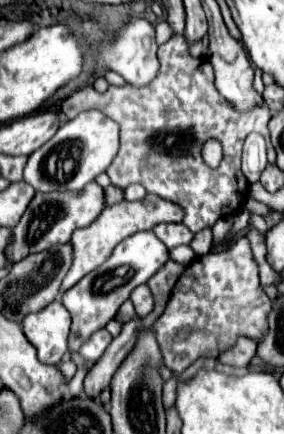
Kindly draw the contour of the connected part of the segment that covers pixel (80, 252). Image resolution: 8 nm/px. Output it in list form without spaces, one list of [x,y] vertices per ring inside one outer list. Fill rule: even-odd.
[[[148,193],[142,201],[122,201],[118,205],[110,205],[104,207],[104,211],[98,215],[98,219],[84,227],[84,229],[76,229],[76,233],[72,235],[72,243],[74,243],[74,263],[72,269],[68,271],[68,275],[62,281],[62,291],[70,289],[72,285],[76,285],[86,273],[90,273],[92,269],[100,267],[114,251],[114,247],[124,241],[126,237],[138,233],[138,231],[148,231],[160,223],[182,223],[184,219],[184,209],[172,201],[166,201],[158,195]]]

